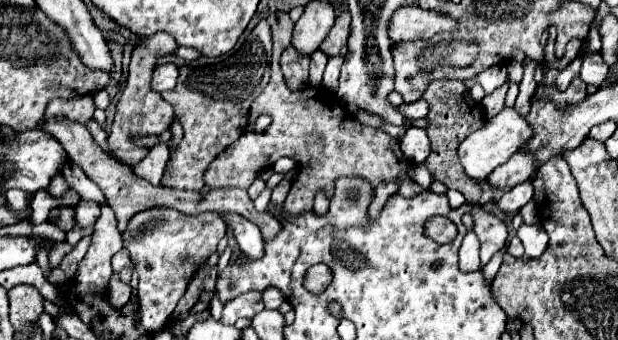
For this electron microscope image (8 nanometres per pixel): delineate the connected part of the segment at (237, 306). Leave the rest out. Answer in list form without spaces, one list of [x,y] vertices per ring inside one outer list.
[[[248,292],[244,296],[238,296],[230,300],[230,304],[224,306],[222,310],[222,324],[234,324],[238,318],[252,318],[254,314],[262,312],[262,294],[260,292]]]

